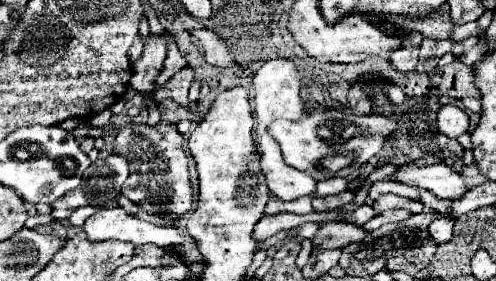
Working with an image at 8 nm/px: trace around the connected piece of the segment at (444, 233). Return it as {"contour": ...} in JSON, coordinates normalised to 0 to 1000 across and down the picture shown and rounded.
{"contour":[[[883,776],[871,790],[867,804],[867,833],[871,847],[879,847],[883,868],[899,861],[903,847],[911,847],[911,804],[915,804],[915,783],[903,783],[903,776]]]}

